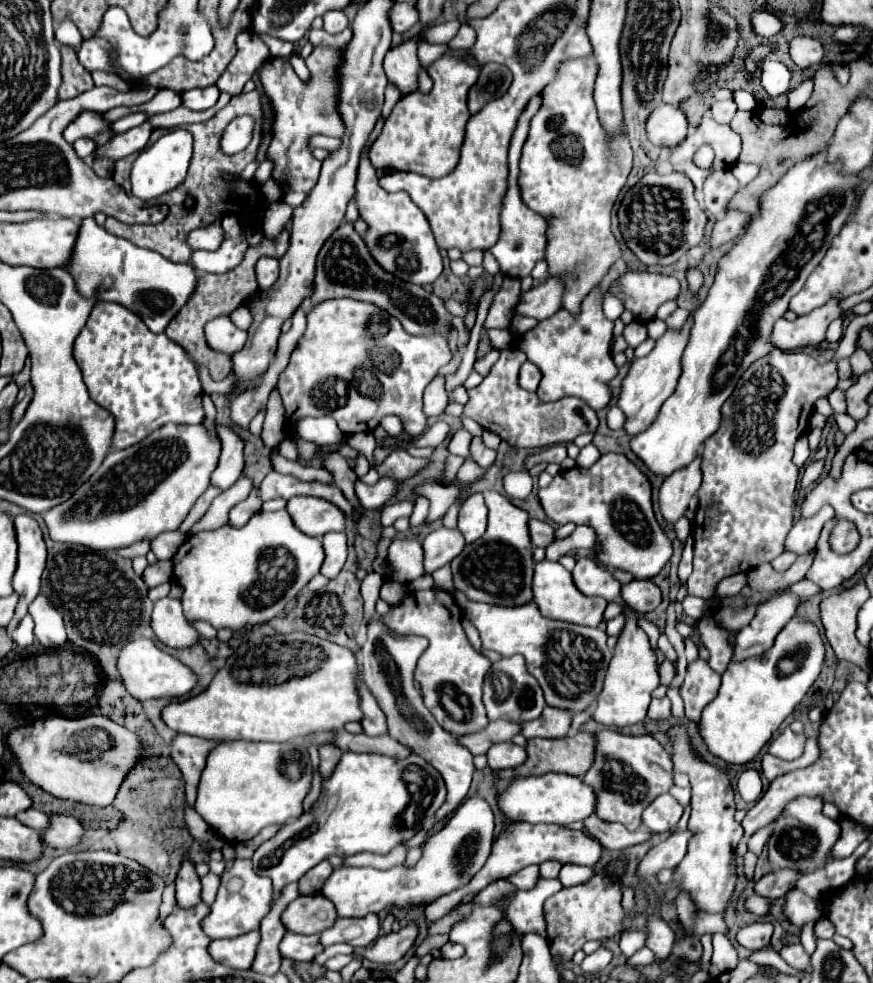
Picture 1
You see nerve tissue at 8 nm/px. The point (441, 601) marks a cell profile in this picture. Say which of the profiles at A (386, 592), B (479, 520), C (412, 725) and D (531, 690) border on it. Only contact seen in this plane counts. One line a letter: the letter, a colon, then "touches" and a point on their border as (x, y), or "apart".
A: touches (401, 600)
B: apart
C: touches (413, 672)
D: touches (482, 693)

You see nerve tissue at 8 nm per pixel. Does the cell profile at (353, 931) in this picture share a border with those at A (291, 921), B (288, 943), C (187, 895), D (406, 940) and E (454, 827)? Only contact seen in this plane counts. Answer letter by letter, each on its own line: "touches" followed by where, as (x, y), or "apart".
A: touches (327, 926)
B: touches (320, 941)
C: apart
D: touches (368, 945)
E: touches (357, 916)

